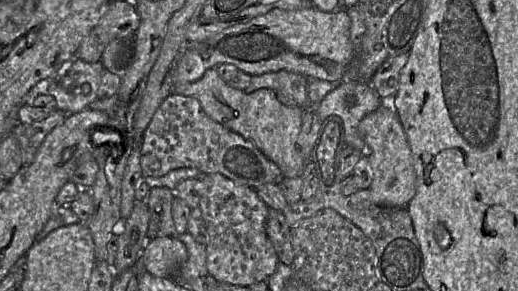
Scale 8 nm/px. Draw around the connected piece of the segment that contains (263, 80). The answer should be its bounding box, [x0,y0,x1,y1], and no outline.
[244,70,310,108]

